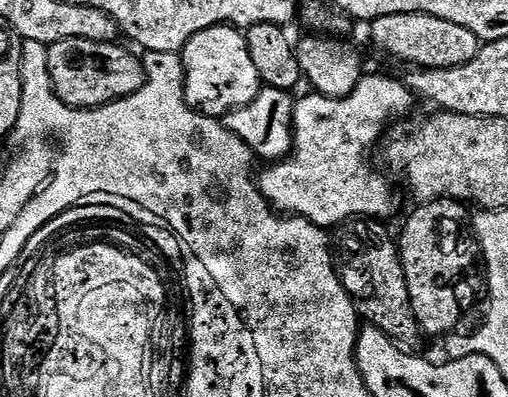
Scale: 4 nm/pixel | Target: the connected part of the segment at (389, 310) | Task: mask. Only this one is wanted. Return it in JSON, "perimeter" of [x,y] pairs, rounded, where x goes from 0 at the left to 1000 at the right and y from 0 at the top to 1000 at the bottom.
{"perimeter":[[[697,549],[681,554],[659,584],[659,615],[671,622],[659,645],[659,673],[671,698],[671,718],[687,736],[687,748],[703,768],[703,793],[720,819],[754,831],[774,854],[778,866],[813,872],[833,856],[833,839],[825,811],[817,801],[817,781],[809,781],[809,751],[801,730],[801,700],[789,668],[789,637],[780,602],[774,605],[758,587],[760,567],[748,554],[724,549]]]}

